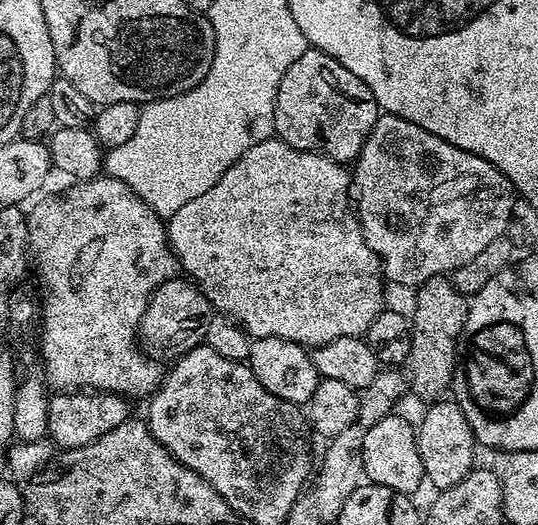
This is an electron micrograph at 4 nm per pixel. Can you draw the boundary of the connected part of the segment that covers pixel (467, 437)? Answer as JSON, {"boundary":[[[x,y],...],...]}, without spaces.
{"boundary":[[[437,399],[421,417],[421,422],[416,422],[417,446],[419,459],[423,459],[425,481],[434,485],[434,490],[450,489],[455,487],[475,467],[473,461],[473,445],[475,438],[463,411],[457,402],[452,399]]]}

